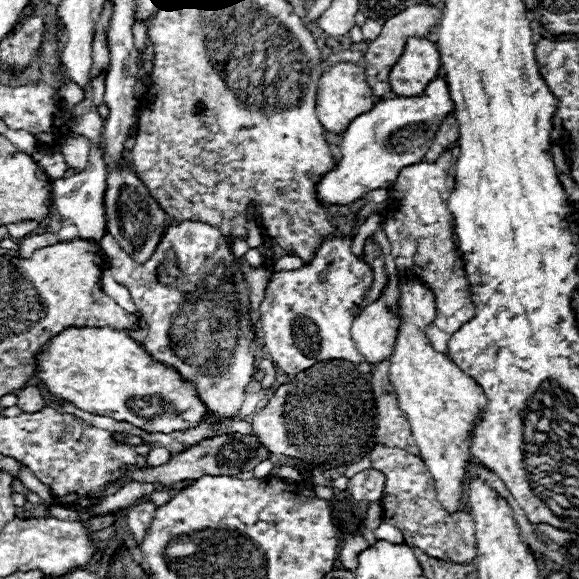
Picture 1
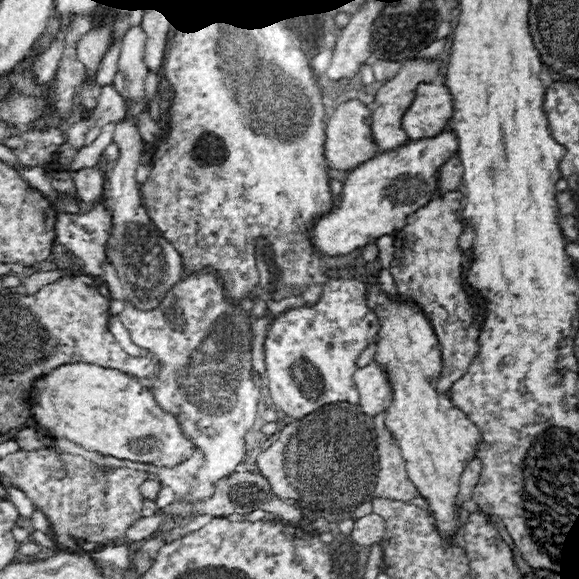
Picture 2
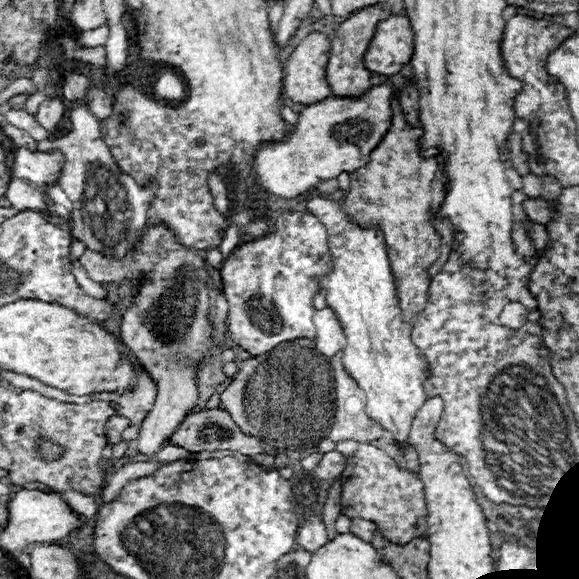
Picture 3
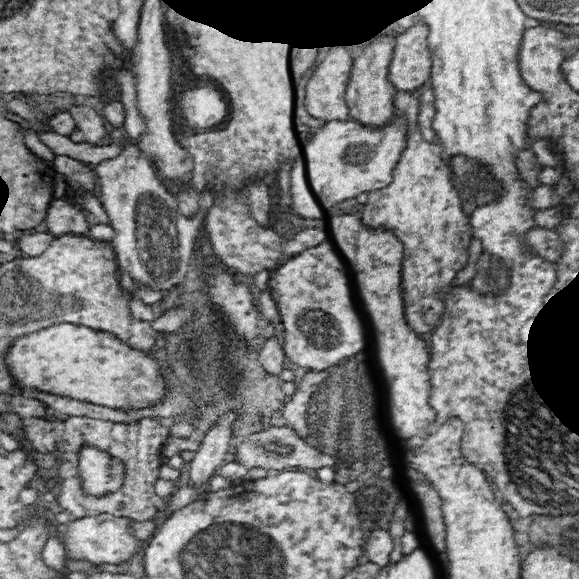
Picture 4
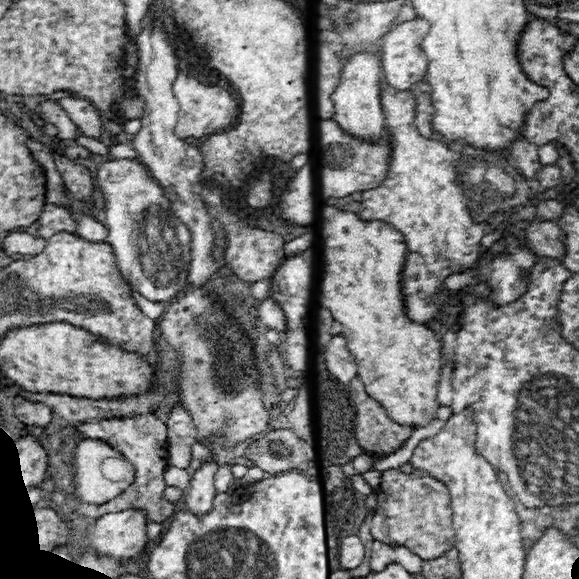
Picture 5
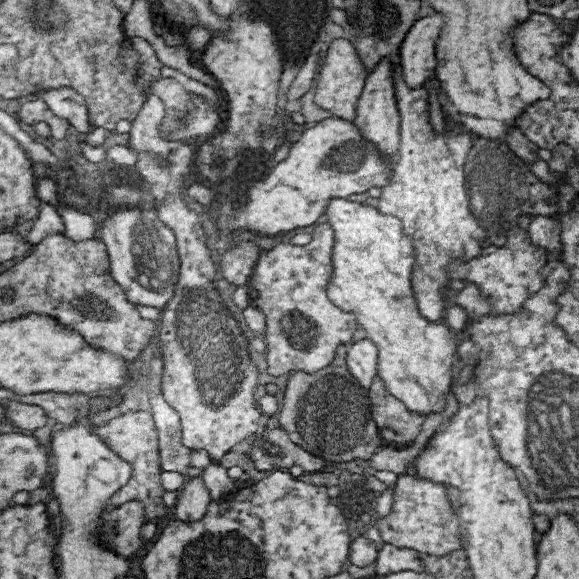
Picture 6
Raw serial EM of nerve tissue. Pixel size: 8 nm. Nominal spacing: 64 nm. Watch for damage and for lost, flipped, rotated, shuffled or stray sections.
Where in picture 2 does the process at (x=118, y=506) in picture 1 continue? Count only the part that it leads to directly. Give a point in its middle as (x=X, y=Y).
(x=142, y=530)

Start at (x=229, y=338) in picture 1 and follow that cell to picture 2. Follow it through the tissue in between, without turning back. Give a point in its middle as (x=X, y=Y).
(x=206, y=379)

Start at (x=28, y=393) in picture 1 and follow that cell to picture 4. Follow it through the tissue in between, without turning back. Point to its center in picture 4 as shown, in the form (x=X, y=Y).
(x=24, y=408)

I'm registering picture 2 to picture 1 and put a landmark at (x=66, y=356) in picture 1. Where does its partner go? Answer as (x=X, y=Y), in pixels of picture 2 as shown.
(x=69, y=394)

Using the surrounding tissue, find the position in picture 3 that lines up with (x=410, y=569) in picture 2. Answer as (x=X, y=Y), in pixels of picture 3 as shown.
(x=368, y=507)

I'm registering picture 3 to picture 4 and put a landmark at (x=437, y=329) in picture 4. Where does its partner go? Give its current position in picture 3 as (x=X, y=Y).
(x=423, y=309)

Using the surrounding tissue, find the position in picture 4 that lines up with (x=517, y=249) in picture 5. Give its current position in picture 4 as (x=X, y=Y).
(x=504, y=253)

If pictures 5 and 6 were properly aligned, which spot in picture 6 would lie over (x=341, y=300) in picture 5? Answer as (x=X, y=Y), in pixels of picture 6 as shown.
(x=364, y=298)

